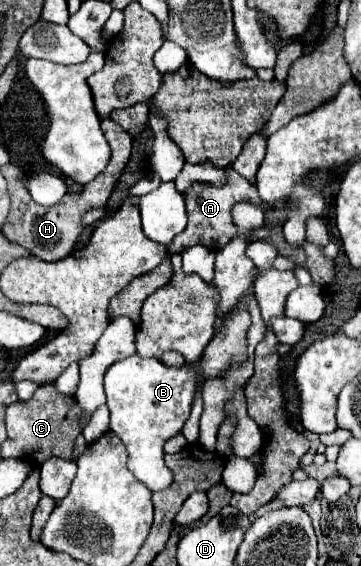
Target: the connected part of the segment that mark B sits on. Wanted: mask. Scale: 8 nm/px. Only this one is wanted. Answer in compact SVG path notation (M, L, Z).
M138 354L126 360L114 362L104 376L104 392L110 408L110 430L124 442L128 452L128 470L152 492L164 490L172 484L172 472L164 464L164 444L168 438L176 436L190 416L190 406L194 400L194 388L198 386L196 374L188 368L168 368L156 358L142 358Z

